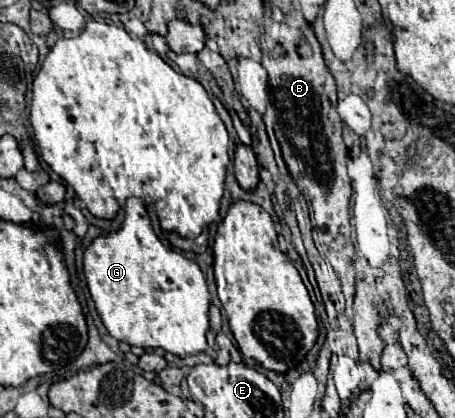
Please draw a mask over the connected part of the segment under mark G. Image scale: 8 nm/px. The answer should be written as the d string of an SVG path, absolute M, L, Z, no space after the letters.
M131 197L125 203L125 221L119 231L109 235L99 235L83 251L83 275L89 287L89 295L95 303L95 309L109 331L117 341L125 341L135 347L163 349L177 357L189 357L203 353L207 349L205 333L209 329L209 305L211 297L207 291L205 275L199 265L181 253L165 247L151 227L145 203L139 197Z

